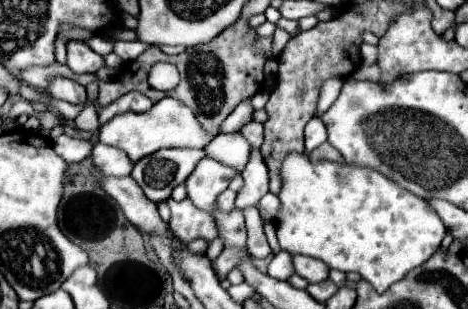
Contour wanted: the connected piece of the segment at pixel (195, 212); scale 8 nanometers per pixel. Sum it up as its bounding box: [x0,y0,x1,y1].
[167,197,218,245]

